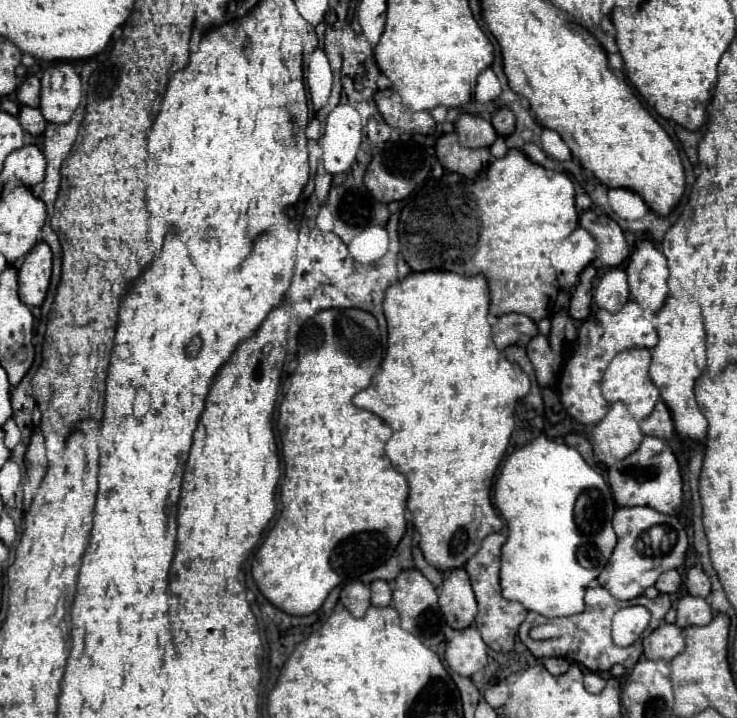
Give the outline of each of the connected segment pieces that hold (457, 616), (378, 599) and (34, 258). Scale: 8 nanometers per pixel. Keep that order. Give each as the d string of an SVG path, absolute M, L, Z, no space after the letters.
M453 567L445 571L439 603L451 627L461 629L473 623L473 617L477 613L477 603L465 567Z
M375 579L371 585L371 603L373 605L389 605L391 603L391 583L385 579Z
M39 241L35 249L17 267L19 297L29 307L39 307L45 299L53 266L53 252L47 243Z

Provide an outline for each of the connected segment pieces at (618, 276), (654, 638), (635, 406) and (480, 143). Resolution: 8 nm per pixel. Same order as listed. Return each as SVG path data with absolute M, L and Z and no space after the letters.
M611 267L595 287L595 303L607 311L619 311L631 299L627 275L621 267Z
M665 621L645 637L643 647L649 659L671 661L675 655L679 655L685 649L685 633L681 627L677 627L677 623Z
M631 347L629 351L621 351L621 353L615 355L615 359L611 361L609 369L605 371L605 379L603 379L605 397L609 401L623 401L627 405L629 413L637 421L647 417L653 411L657 399L661 397L659 387L653 383L653 379L647 373L649 361L651 361L651 349L647 349L647 347Z
M463 113L457 121L457 131L465 147L489 147L497 137L493 123L487 117L475 113Z

